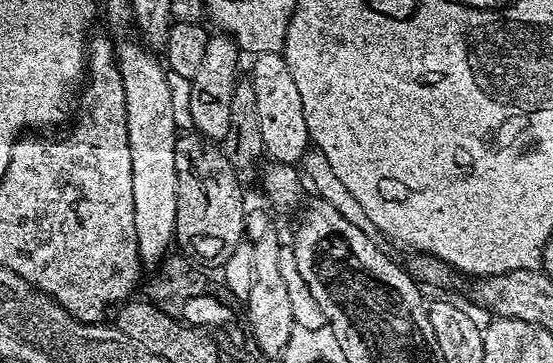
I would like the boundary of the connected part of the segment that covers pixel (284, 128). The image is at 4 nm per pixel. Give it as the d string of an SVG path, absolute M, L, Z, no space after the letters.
M261 53L254 58L249 80L253 87L253 95L257 95L257 119L261 123L261 139L266 156L272 162L283 165L298 166L299 160L306 155L311 145L309 127L305 123L305 107L301 107L301 95L297 92L297 83L289 71L289 63L282 53Z

